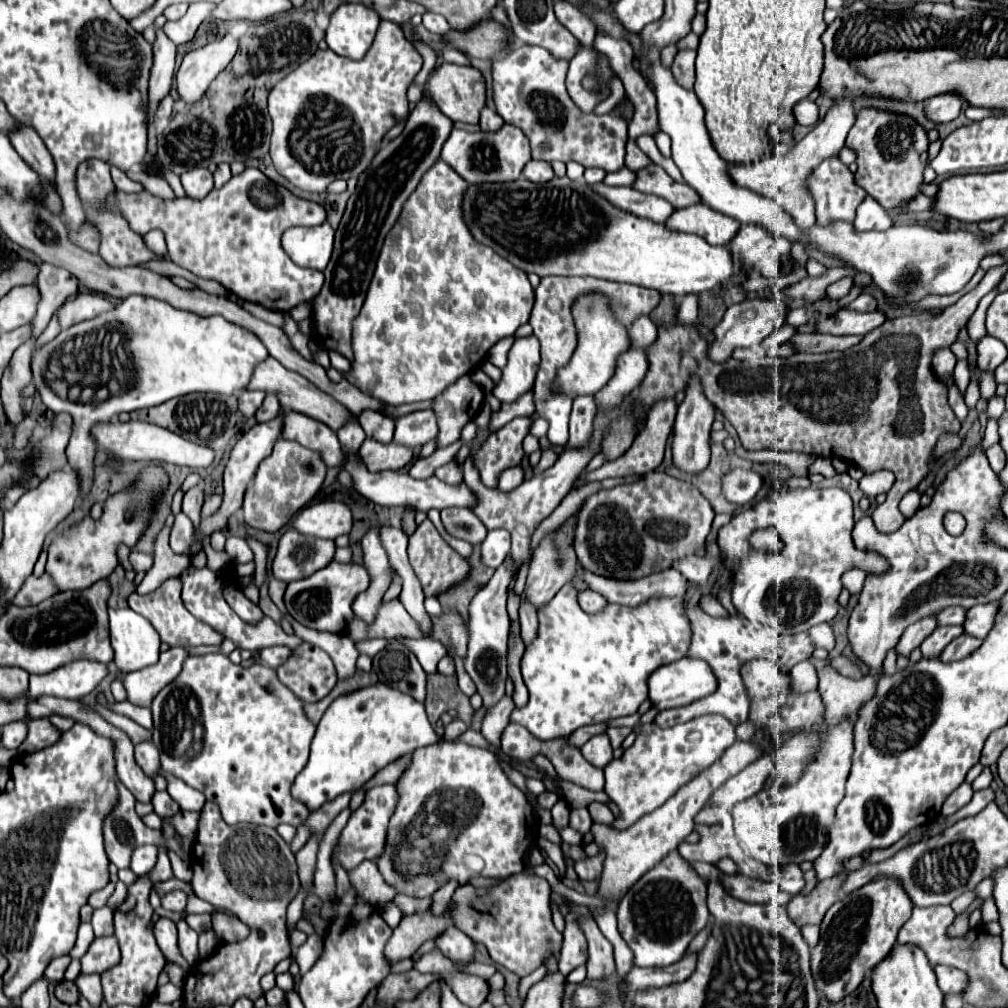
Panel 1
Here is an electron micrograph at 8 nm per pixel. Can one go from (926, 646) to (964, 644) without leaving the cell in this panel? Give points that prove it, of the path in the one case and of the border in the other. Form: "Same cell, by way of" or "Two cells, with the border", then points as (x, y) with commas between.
Two cells, with the border (939, 658), (943, 649), (953, 639), (964, 634)

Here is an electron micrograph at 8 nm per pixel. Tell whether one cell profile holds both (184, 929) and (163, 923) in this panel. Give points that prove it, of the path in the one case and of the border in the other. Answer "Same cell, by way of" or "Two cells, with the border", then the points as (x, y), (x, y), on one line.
Two cells, with the border (176, 922), (178, 927), (178, 950), (180, 951), (182, 958), (184, 958), (184, 960), (186, 961), (186, 964), (190, 964), (191, 967)

